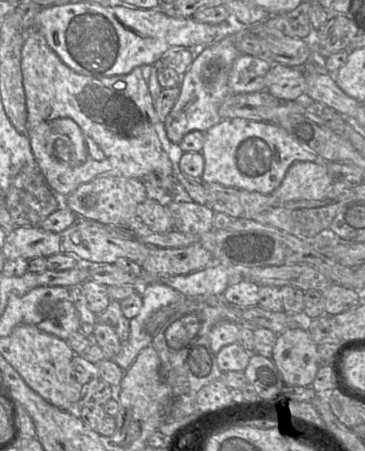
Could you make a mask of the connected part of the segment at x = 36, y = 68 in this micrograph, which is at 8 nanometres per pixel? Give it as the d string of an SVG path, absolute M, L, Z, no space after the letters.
M32 29L22 47L21 71L26 96L26 135L38 170L59 197L67 197L80 185L99 176L120 175L144 181L149 176L172 175L172 162L159 139L160 121L143 77L143 66L125 75L83 75L65 65L37 29Z

